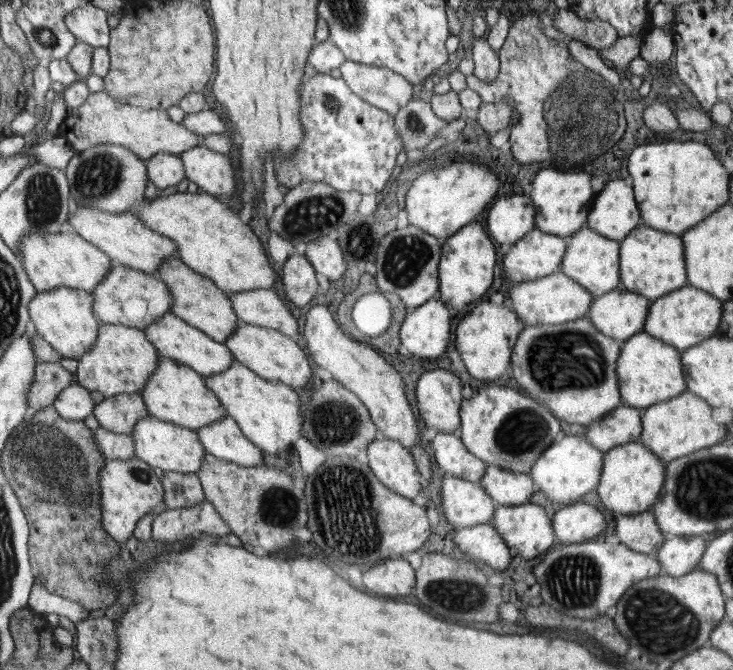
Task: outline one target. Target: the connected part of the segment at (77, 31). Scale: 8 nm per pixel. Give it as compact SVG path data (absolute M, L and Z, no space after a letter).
M89 3L81 8L75 8L66 15L67 28L79 42L89 44L94 48L108 48L111 39L111 29L107 23L107 13L101 8L94 8Z

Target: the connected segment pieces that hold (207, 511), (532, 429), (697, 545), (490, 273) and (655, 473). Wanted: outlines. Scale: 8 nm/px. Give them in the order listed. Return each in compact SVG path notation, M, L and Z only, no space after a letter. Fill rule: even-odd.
M204 500L202 504L194 507L182 507L174 510L158 512L152 521L152 540L156 542L182 542L186 538L198 537L201 533L217 535L224 537L231 533L231 526L220 516L217 509L208 500Z
M488 386L467 398L461 406L462 428L459 429L465 447L480 460L512 472L529 472L533 464L550 446L560 432L558 417L548 412L547 406L522 396L512 388Z
M675 536L666 538L656 552L662 568L668 576L684 576L701 562L706 544L702 536Z
M474 221L461 228L454 235L444 240L445 246L441 260L441 295L440 300L451 308L474 306L482 296L490 296L490 288L494 288L494 280L498 280L498 268L502 264L504 248L498 256L498 242L494 244L493 236L487 231L484 222ZM458 234L458 236L456 236Z
M638 440L613 448L605 454L605 467L596 488L598 497L608 510L621 515L636 515L651 510L660 498L665 484L666 464Z

